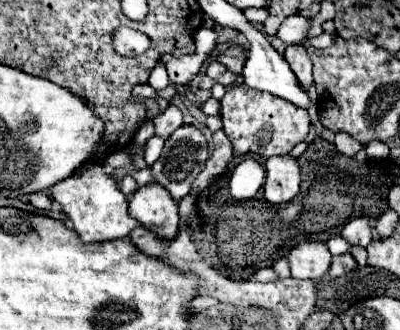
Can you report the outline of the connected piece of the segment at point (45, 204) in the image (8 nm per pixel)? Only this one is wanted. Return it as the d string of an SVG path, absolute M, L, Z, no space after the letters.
M33 193L27 197L27 203L31 203L35 209L51 209L53 201L47 193Z

